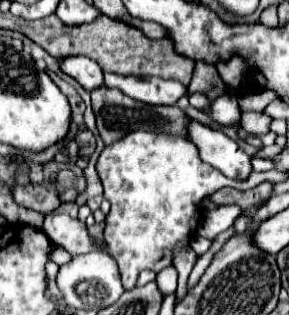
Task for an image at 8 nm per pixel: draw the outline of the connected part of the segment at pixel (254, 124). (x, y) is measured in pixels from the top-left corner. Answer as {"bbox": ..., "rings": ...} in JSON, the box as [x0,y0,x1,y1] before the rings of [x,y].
{"bbox":[239,111,271,135],"rings":[[[243,111],[239,127],[243,127],[251,135],[263,135],[269,131],[269,123],[271,123],[271,117],[265,113],[245,113]]]}

